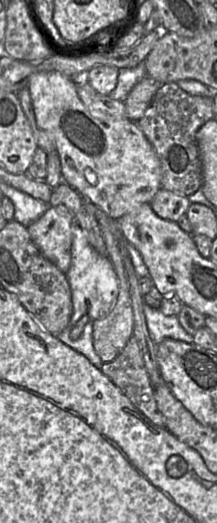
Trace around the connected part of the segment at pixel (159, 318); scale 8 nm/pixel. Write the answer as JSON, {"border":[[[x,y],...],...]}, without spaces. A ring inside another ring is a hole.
{"border":[[[145,303],[144,315],[150,336],[155,344],[167,338],[186,343],[193,342],[193,335],[184,330],[177,316],[166,316],[159,309],[154,309]]]}

